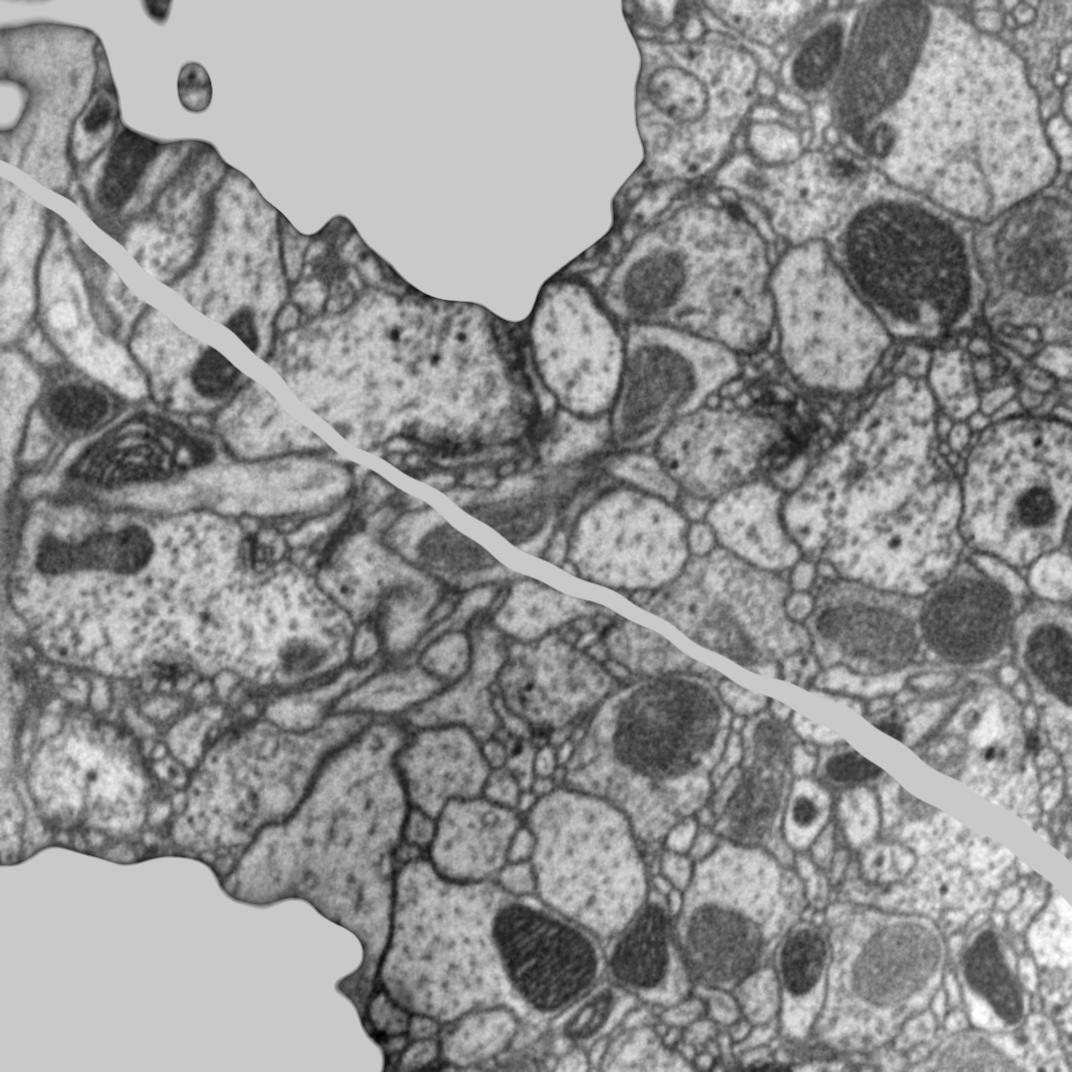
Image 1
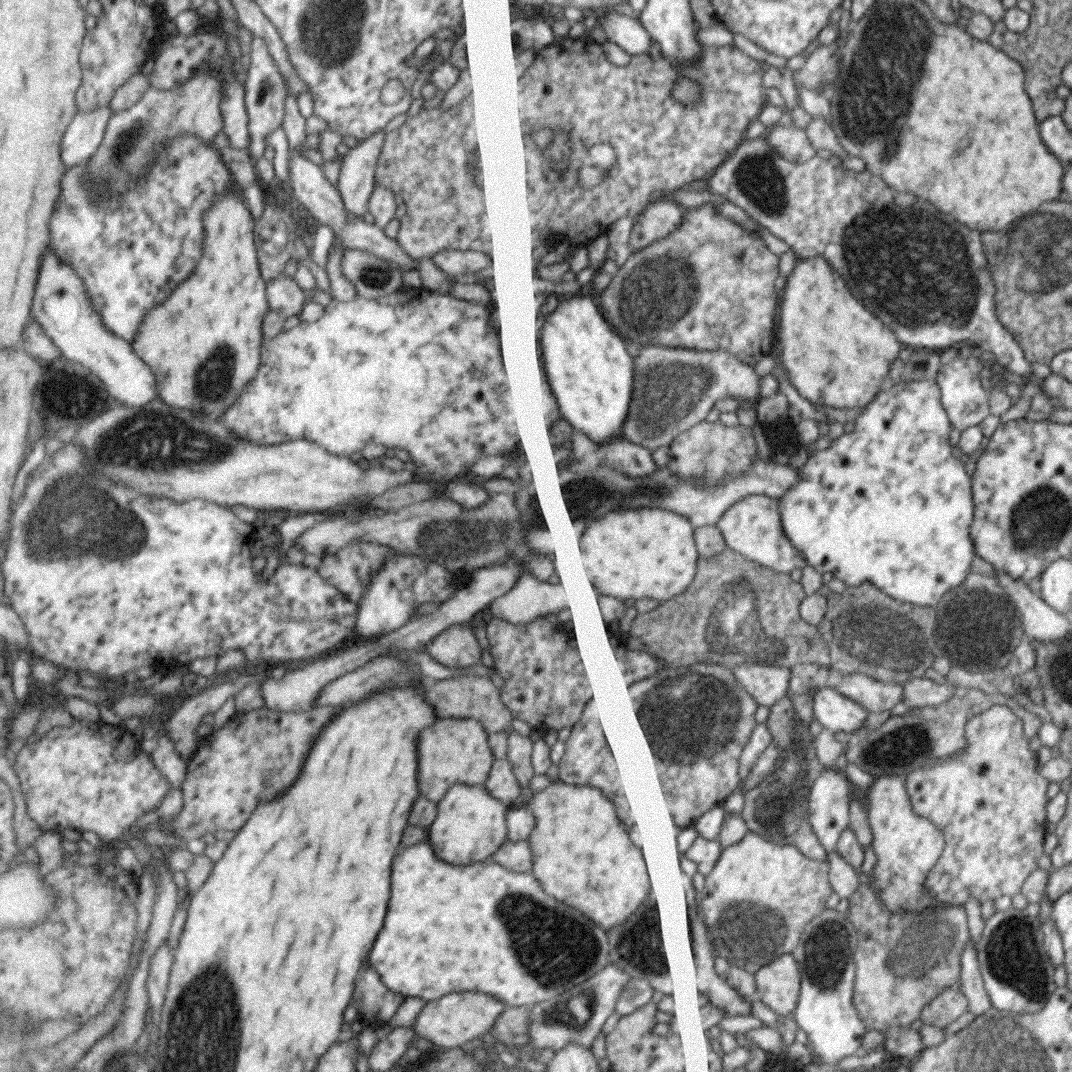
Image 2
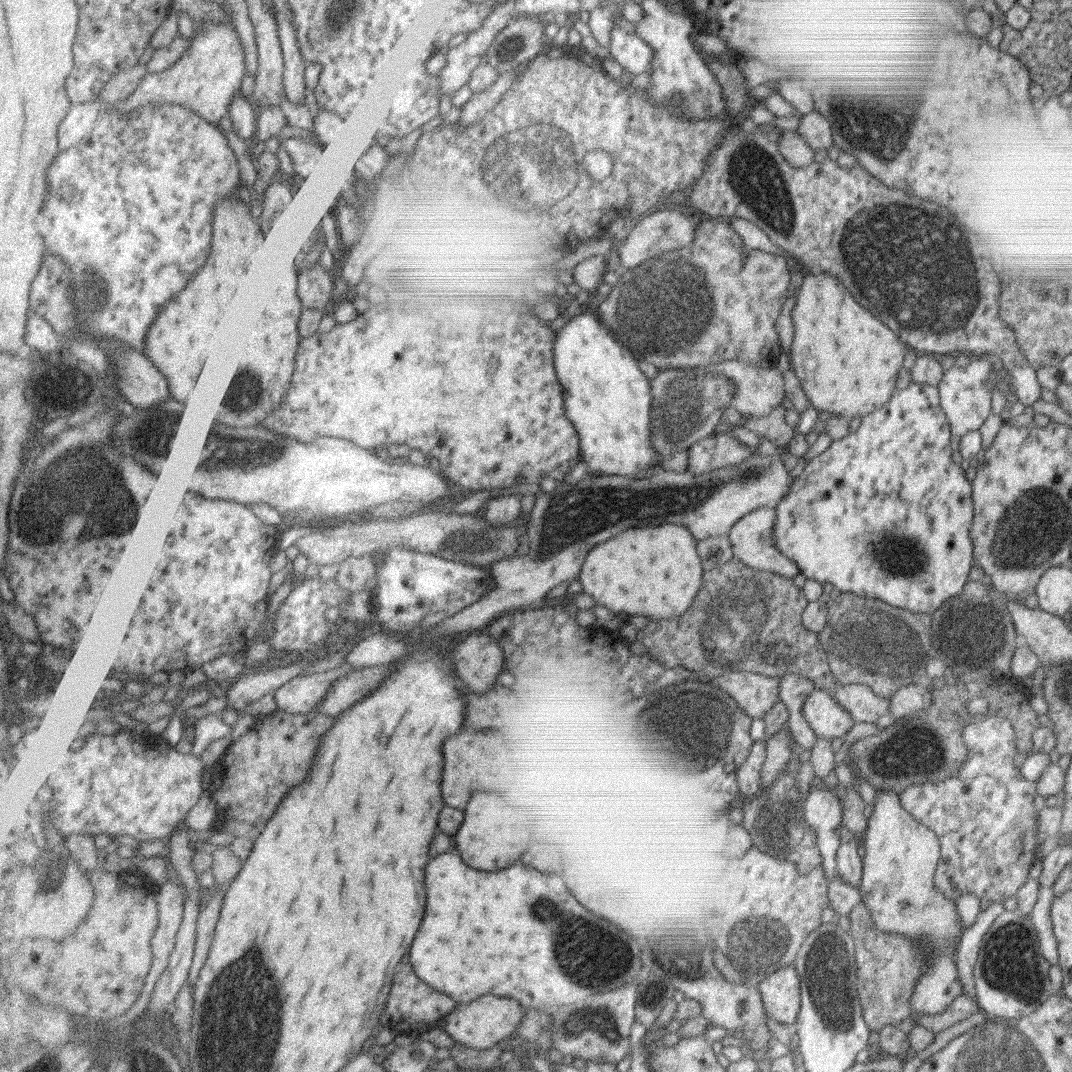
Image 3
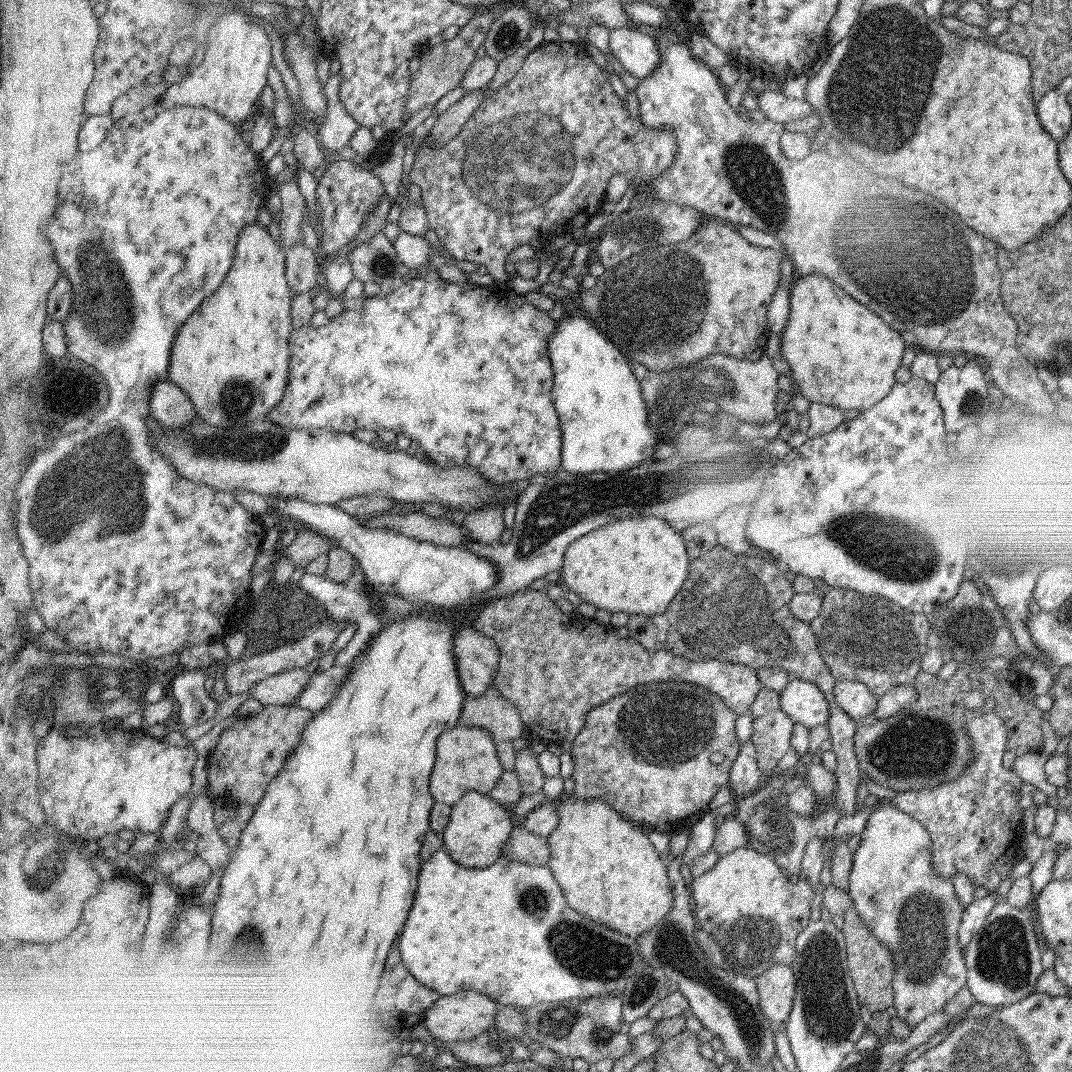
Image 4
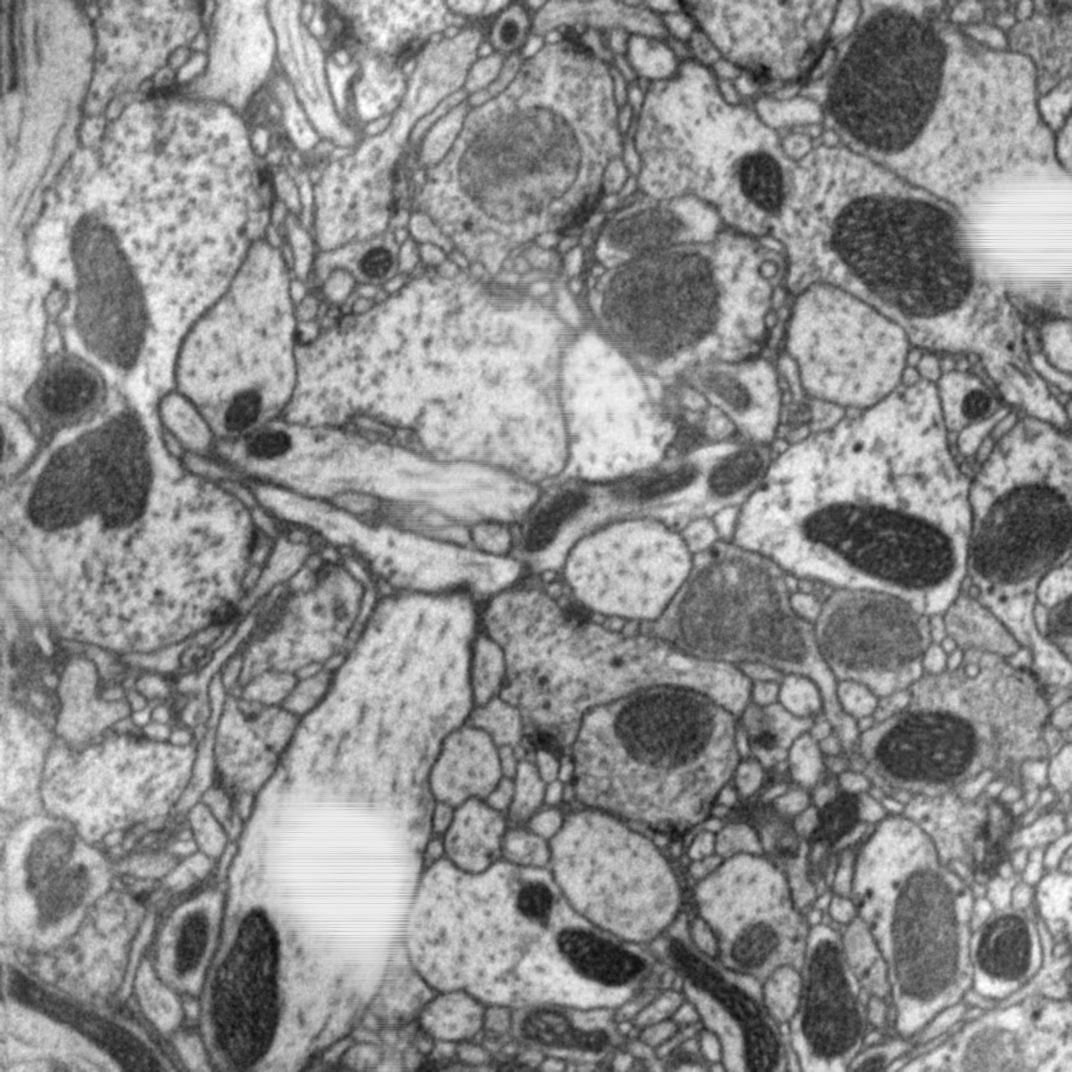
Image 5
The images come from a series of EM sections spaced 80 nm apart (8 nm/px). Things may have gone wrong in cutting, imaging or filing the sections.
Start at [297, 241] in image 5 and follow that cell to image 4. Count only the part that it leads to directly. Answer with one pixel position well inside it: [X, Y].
[304, 267]

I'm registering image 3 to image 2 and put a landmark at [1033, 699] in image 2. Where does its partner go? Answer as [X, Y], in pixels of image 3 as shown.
[1023, 705]

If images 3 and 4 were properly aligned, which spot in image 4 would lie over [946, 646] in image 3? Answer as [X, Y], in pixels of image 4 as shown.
[939, 643]

